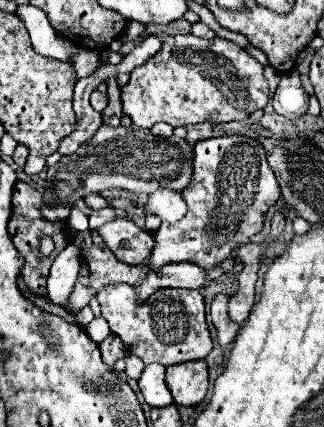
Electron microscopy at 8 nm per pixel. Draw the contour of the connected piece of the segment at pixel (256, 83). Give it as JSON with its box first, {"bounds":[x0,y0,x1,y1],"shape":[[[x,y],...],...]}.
{"bounds":[121,35,269,129],"shape":[[[171,35],[163,41],[161,49],[151,59],[133,69],[129,83],[121,87],[123,113],[133,121],[133,125],[141,129],[151,129],[159,121],[169,123],[173,127],[179,125],[185,127],[205,121],[213,123],[243,121],[253,111],[265,109],[267,101],[269,101],[269,83],[263,77],[263,65],[257,63],[245,49],[221,37],[209,41],[199,39],[195,35]]]}

